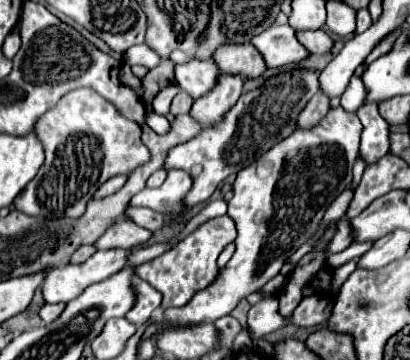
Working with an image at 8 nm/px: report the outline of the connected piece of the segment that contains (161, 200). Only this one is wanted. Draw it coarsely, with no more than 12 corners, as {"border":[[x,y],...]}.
{"border":[[171,171],[157,189],[143,189],[129,205],[165,217],[183,211],[193,179]]}

